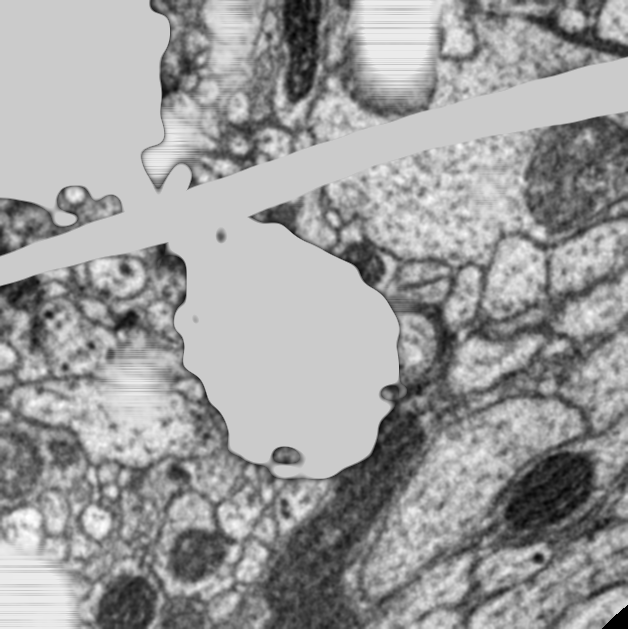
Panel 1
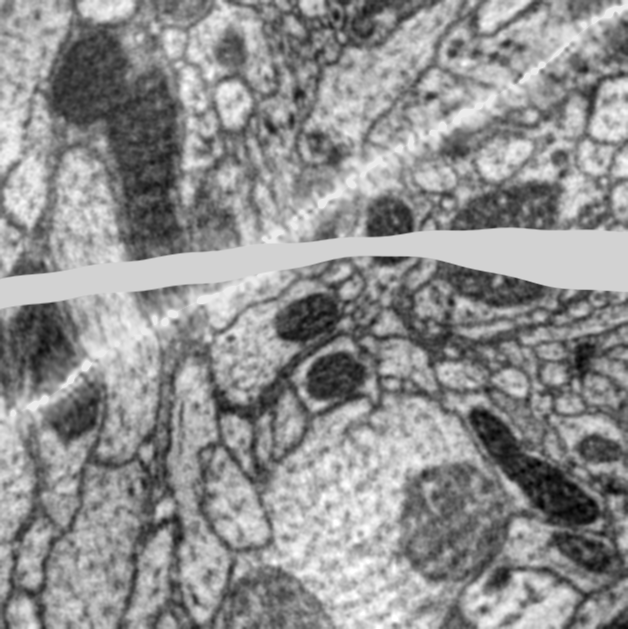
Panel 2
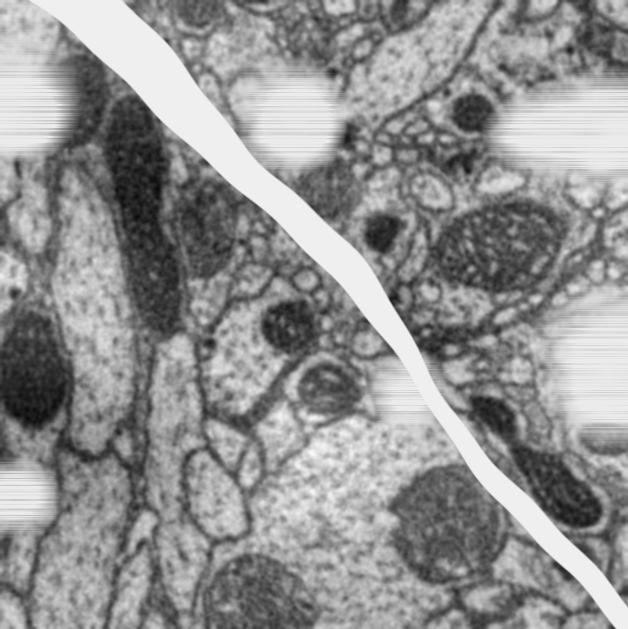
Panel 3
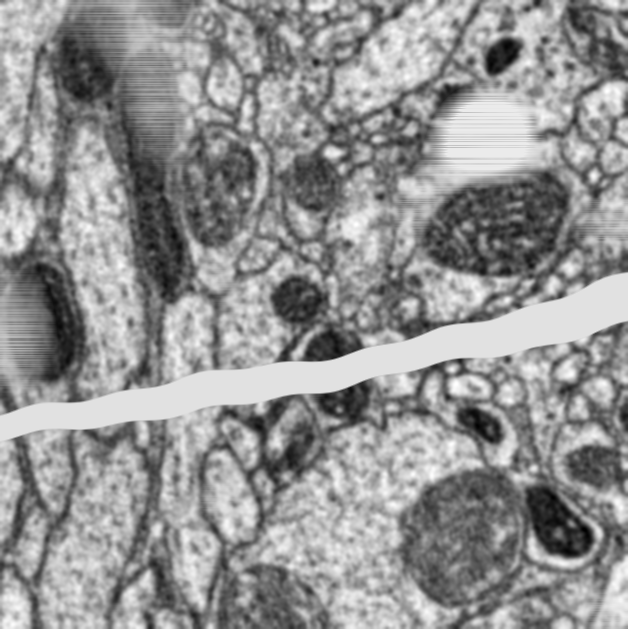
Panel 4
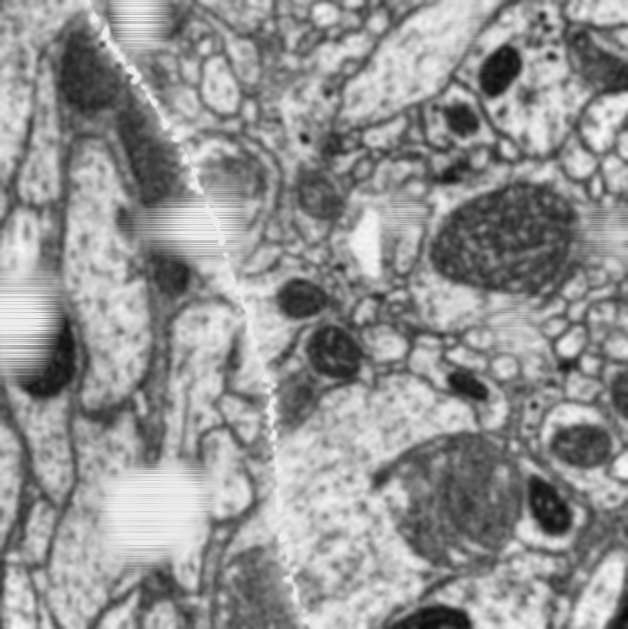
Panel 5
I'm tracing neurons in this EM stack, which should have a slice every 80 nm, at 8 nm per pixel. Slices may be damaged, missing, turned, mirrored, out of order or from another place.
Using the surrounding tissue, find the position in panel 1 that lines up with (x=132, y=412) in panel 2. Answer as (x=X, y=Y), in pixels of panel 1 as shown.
(x=513, y=432)

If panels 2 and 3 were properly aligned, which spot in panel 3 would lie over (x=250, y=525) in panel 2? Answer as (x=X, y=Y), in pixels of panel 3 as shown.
(x=233, y=522)

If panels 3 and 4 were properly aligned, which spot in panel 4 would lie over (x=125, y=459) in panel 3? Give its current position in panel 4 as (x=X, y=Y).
(x=141, y=461)

